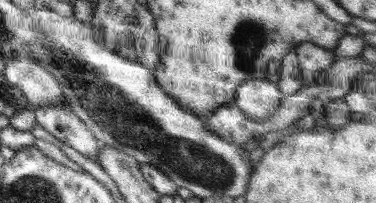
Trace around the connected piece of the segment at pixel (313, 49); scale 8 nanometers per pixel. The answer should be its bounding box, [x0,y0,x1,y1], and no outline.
[295,42,338,87]

